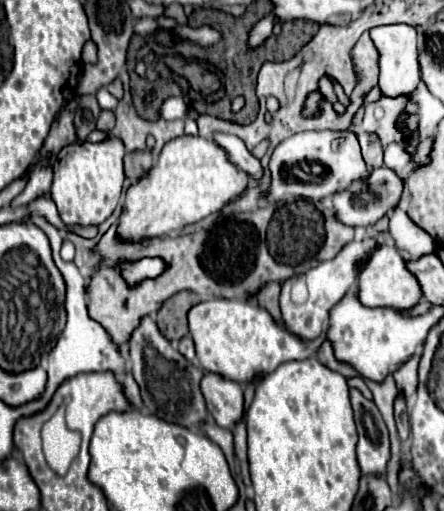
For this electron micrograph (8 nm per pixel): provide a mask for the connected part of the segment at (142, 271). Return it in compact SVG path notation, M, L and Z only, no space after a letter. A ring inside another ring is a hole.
M140 258L134 262L122 262L120 274L128 286L138 286L148 278L158 278L162 272L166 272L166 268L168 264L162 258Z

